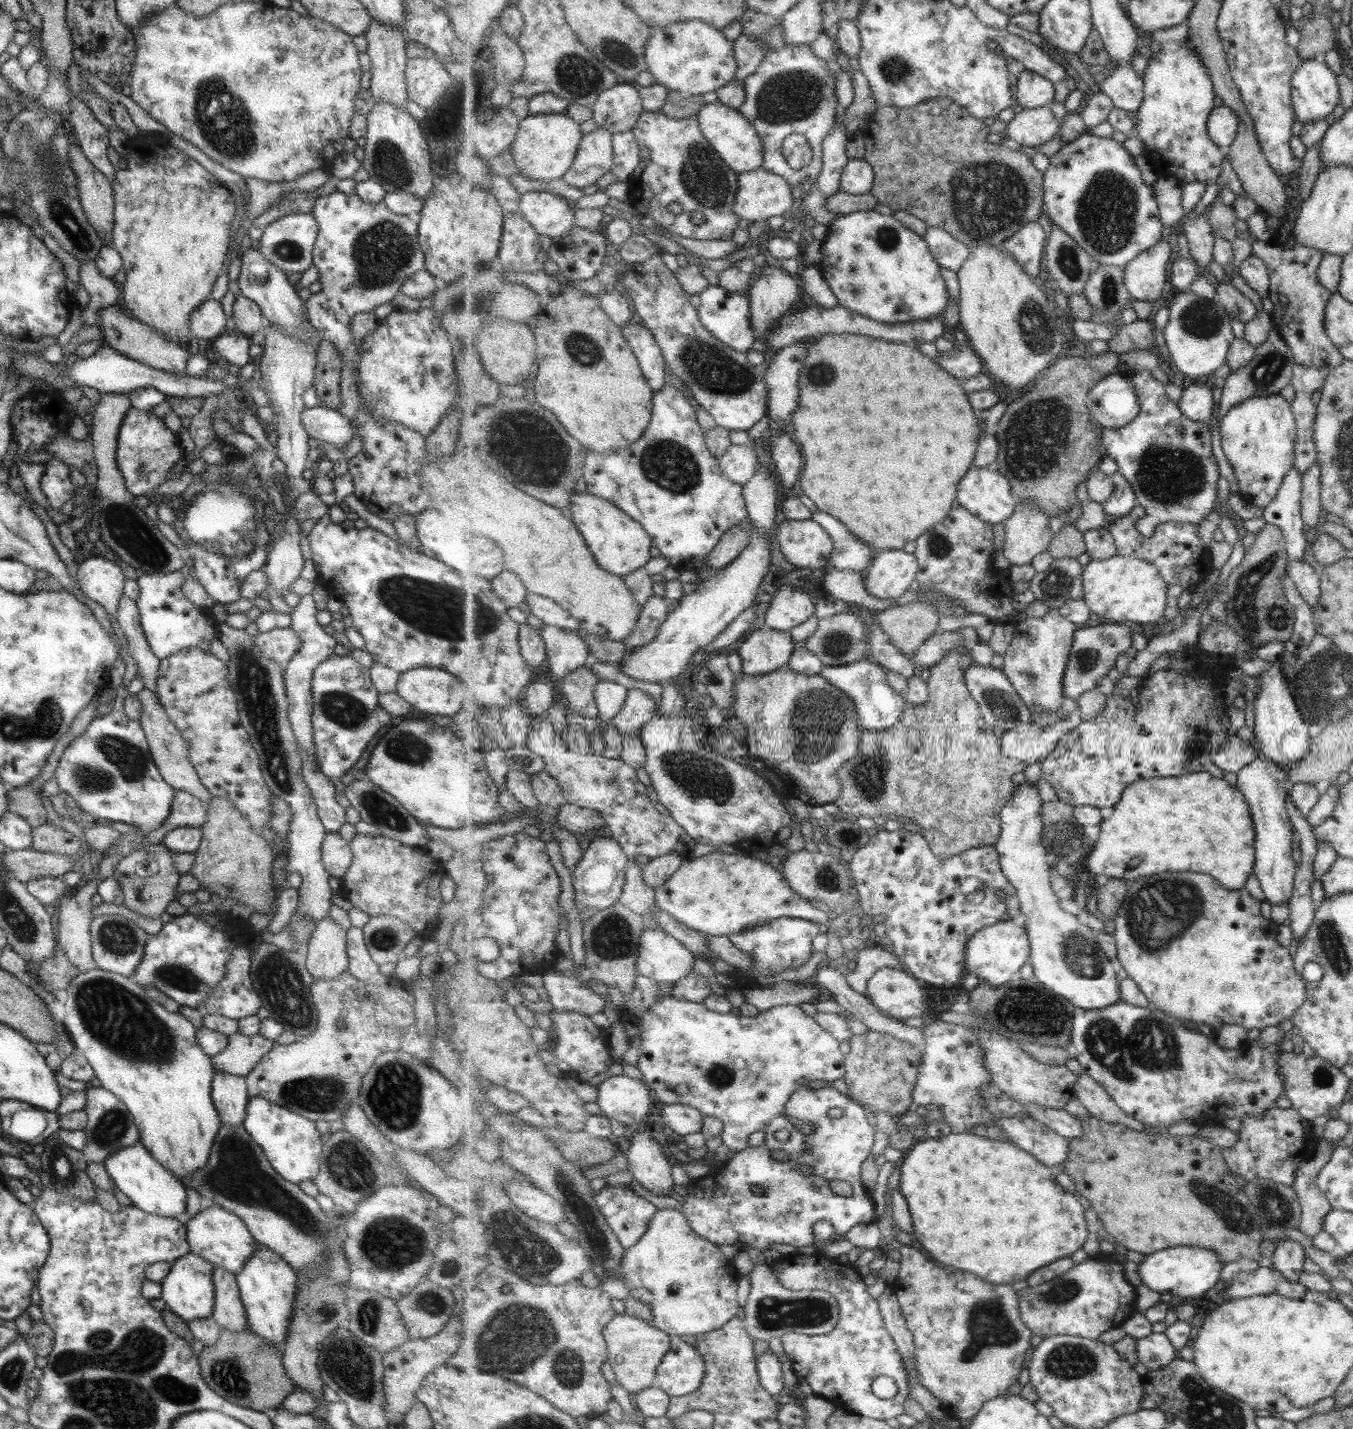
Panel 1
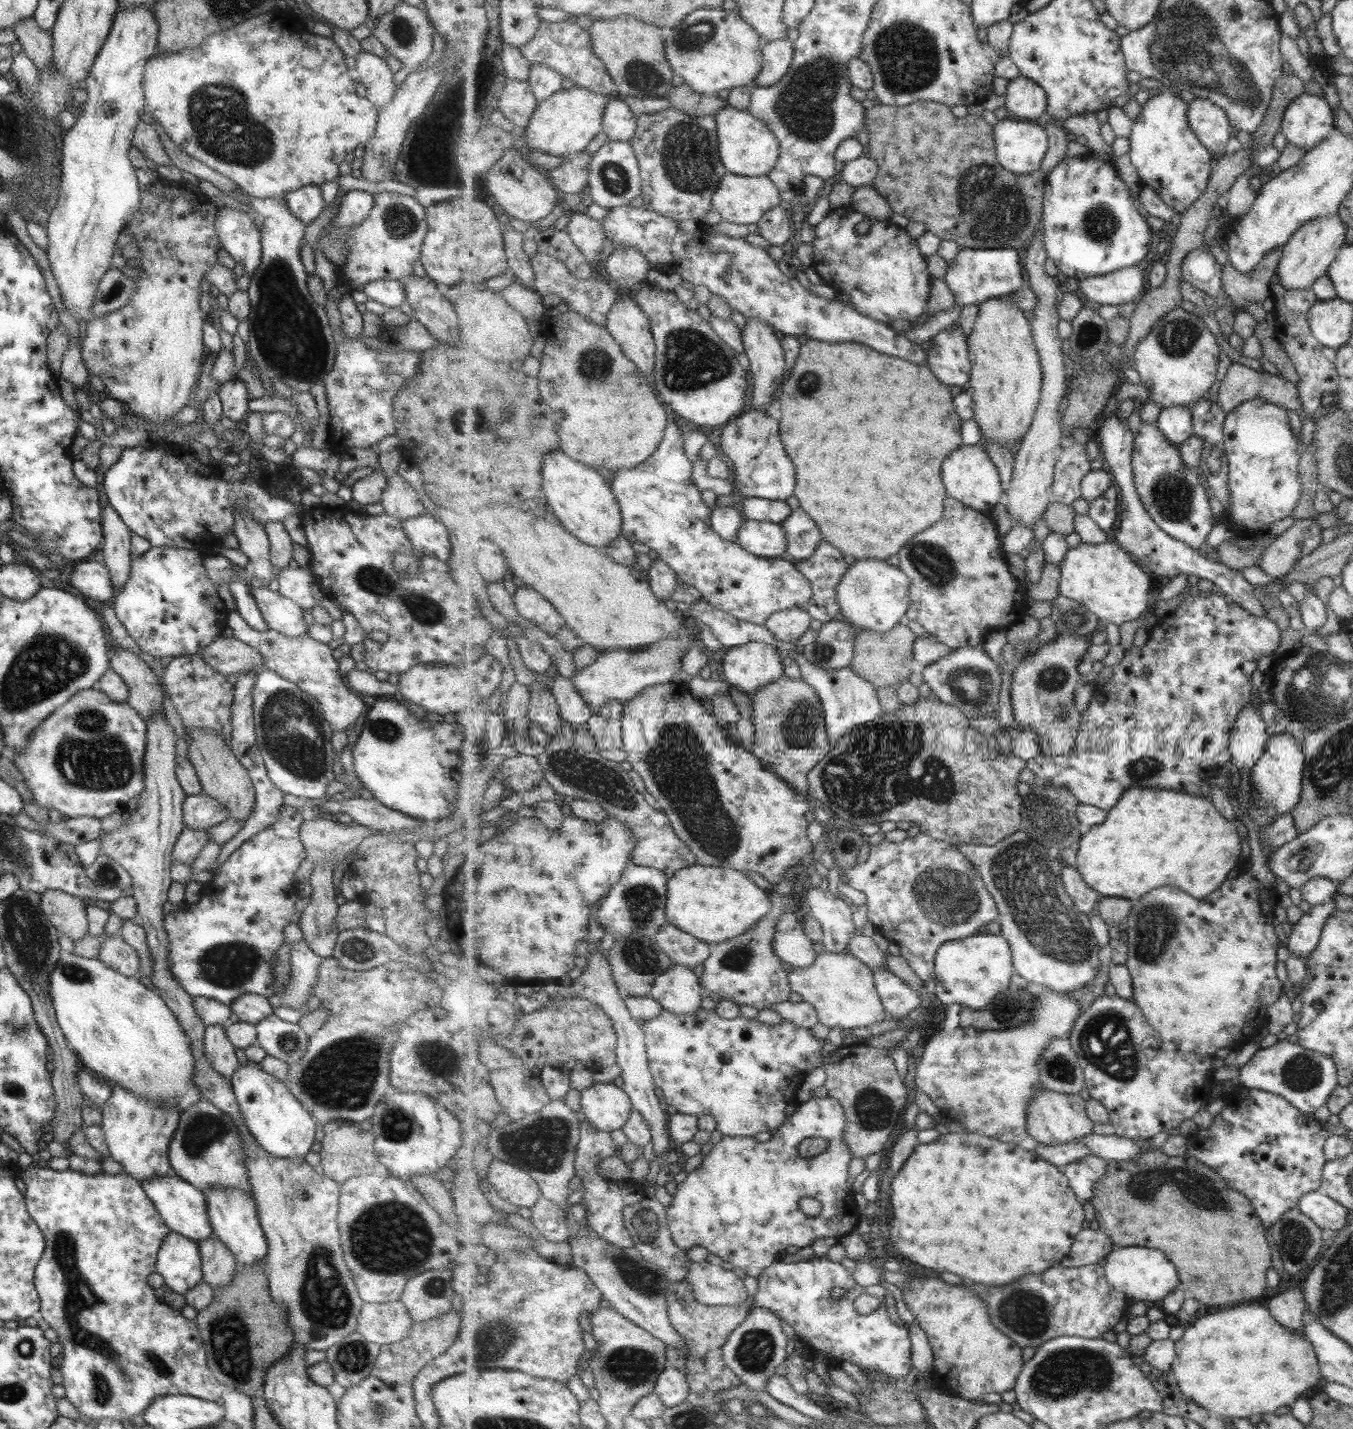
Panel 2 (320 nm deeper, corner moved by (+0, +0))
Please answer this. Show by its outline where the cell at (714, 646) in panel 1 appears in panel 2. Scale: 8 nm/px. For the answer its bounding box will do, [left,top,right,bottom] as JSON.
[610,423,813,625]

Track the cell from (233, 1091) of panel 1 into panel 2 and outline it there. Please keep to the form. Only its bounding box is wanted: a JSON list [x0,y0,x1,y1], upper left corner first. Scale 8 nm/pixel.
[203,1024,241,1082]

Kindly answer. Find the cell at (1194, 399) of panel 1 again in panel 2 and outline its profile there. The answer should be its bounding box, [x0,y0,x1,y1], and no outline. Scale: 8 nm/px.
[1158,405,1193,445]

